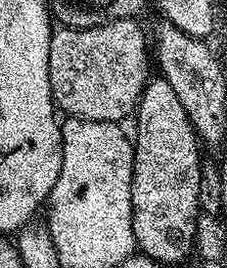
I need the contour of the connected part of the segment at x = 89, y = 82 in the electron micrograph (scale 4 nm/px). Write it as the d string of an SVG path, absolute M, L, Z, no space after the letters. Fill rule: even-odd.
M129 17L97 24L94 28L61 26L54 31L47 70L54 105L66 117L121 122L124 116L134 115L151 74L151 58L147 56L145 36L137 22Z

